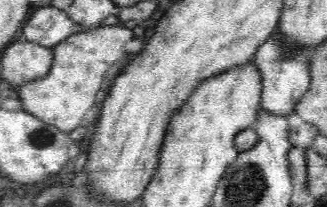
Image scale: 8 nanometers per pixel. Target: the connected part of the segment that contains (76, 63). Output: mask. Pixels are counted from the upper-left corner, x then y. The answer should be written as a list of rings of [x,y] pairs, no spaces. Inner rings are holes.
[[[109,21],[86,32],[73,33],[52,48],[53,67],[45,77],[25,81],[17,87],[23,110],[37,119],[69,132],[83,123],[83,117],[97,101],[97,93],[105,81],[107,71],[125,55],[125,43],[133,39],[133,31],[122,23]]]

